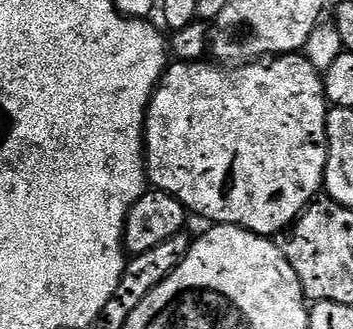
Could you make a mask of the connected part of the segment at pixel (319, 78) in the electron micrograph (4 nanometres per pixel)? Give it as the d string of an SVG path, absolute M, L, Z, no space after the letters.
M295 53L293 55L280 55L271 58L269 61L255 61L245 65L219 65L217 62L209 61L195 61L193 63L184 63L181 61L174 61L167 66L166 71L162 74L162 80L158 83L158 87L154 91L154 96L150 99L150 107L146 111L146 177L151 188L168 193L172 197L179 199L186 207L187 212L199 215L202 219L210 219L211 224L217 225L219 223L227 223L233 227L242 227L245 231L251 231L257 235L264 235L267 237L277 236L277 231L285 232L297 220L298 216L314 202L316 196L323 190L324 180L326 178L326 116L328 114L328 100L326 97L326 85L323 76L319 71L308 62L305 54Z

